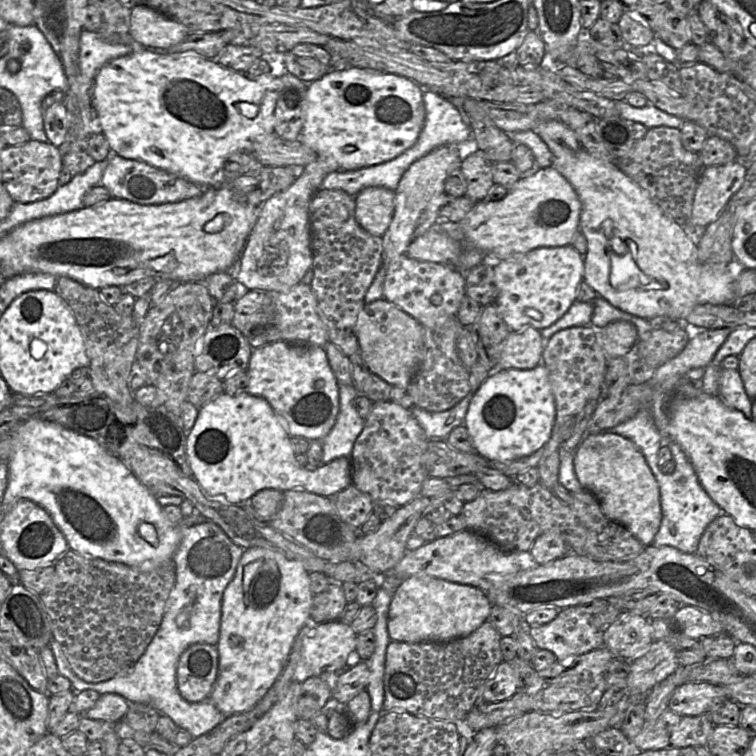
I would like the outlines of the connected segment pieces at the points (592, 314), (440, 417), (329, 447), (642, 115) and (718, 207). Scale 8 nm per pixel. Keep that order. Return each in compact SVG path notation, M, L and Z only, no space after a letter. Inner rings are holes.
M597 296L593 302L575 300L561 318L549 327L540 330L543 338L543 352L547 342L557 331L589 324L603 328L616 320L624 320L634 324L637 329L638 340L641 340L642 337L647 337L647 333L653 330L649 319L627 313L601 296Z
M469 392L453 408L442 412L430 412L416 406L410 410L429 440L446 440L454 428L464 425L473 396L474 393Z
M339 385L340 410L333 428L322 440L322 465L337 458L351 457L354 444L365 426L365 420L354 407L358 394L354 386Z
M617 100L616 106L620 117L630 122L642 123L648 129L670 127L680 130L684 123L684 120L658 109L651 103L648 103L644 107L634 107L626 100Z
M738 159L724 165L704 167L696 188L689 224L695 232L700 232L714 222L732 196L741 188L745 180L747 163Z

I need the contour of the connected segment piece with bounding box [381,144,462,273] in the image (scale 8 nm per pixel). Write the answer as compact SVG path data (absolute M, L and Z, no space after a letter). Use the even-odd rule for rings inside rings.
M447 144L440 146L421 157L405 171L395 190L395 209L391 223L385 233L381 236L382 265L385 267L386 273L387 268L392 261L395 261L403 254L407 254L408 247L414 239L425 233L439 221L439 211L441 204L443 203L443 198L446 195L444 190L445 180L454 170L459 170L461 163L458 144Z

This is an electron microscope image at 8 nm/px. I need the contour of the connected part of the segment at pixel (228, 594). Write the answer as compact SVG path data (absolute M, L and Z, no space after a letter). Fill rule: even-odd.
M263 547L245 550L222 598L220 636L216 645L219 654L218 677L209 696L221 713L227 717L245 713L265 696L282 674L300 630L311 620L313 596L309 572L301 562L287 558L282 552Z

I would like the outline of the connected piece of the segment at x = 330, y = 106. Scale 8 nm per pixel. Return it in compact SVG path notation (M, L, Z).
M359 68L346 70L331 69L321 78L314 80L310 83L306 94L306 114L298 140L316 153L316 159L313 162L306 165L305 167L303 167L302 169L299 169L299 176L288 189L280 193L277 193L276 195L268 199L260 207L258 211L258 220L247 239L247 242L239 257L239 262L237 264L237 273L235 275L235 279L236 282L243 287L244 290L286 292L298 283L303 281L307 272L311 269L313 261L309 218L309 206L311 198L313 197L316 191L322 188L321 184L326 175L328 175L329 173L334 171L355 170L362 167L387 162L396 158L405 150L412 147L418 139L424 124L425 108L423 103L423 94L424 90L411 79L389 73L366 71L364 69Z

